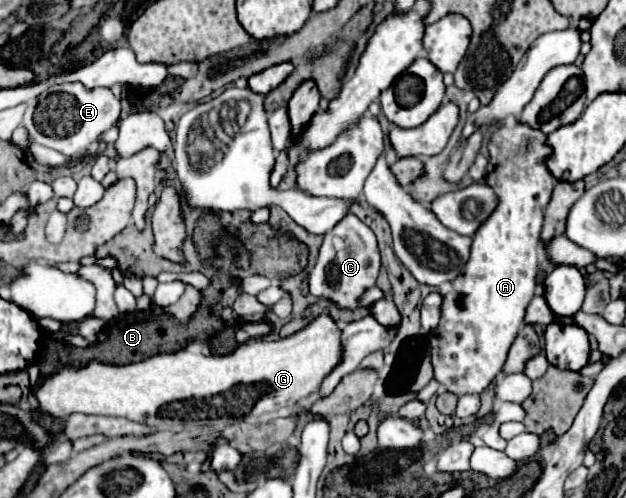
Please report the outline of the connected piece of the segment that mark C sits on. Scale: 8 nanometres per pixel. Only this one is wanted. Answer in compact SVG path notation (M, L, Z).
M347 213L331 231L327 231L317 265L309 275L309 293L319 299L329 299L339 307L359 307L359 297L365 289L375 285L381 267L375 233L353 213Z

